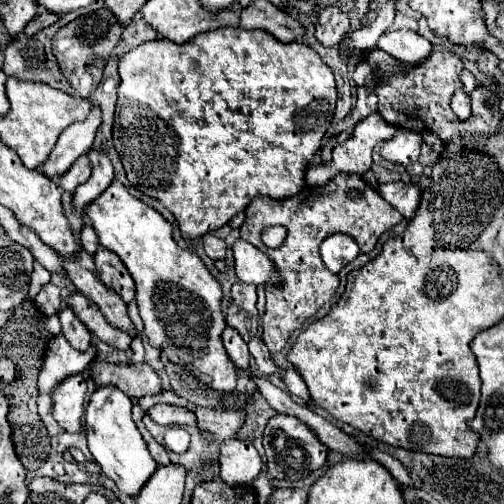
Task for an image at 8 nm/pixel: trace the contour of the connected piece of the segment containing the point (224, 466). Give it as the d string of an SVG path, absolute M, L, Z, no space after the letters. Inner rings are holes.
M231 438L221 444L219 450L219 466L221 478L227 484L243 486L251 484L253 478L261 472L263 462L253 446L253 438Z

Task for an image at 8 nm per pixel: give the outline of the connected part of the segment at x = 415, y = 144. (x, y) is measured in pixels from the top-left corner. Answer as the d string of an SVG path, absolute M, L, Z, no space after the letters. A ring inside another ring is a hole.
M397 128L395 136L381 144L381 156L387 162L395 162L395 164L407 166L407 164L419 160L421 142L423 142L423 138L421 138L419 132Z

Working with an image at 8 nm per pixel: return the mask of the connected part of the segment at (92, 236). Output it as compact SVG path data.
M85 224L85 226L83 226L79 238L81 238L81 246L83 246L89 254L95 254L95 250L97 250L97 246L99 246L99 238L97 238L95 230L91 228L91 224Z

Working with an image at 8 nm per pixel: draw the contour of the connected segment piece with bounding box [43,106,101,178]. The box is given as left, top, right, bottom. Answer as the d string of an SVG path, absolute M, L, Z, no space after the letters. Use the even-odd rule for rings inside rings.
M91 106L91 112L87 114L85 120L71 124L57 140L51 156L47 158L47 162L43 164L43 172L49 178L57 178L63 172L69 170L69 166L81 156L87 154L95 132L101 124L101 108L99 106Z

